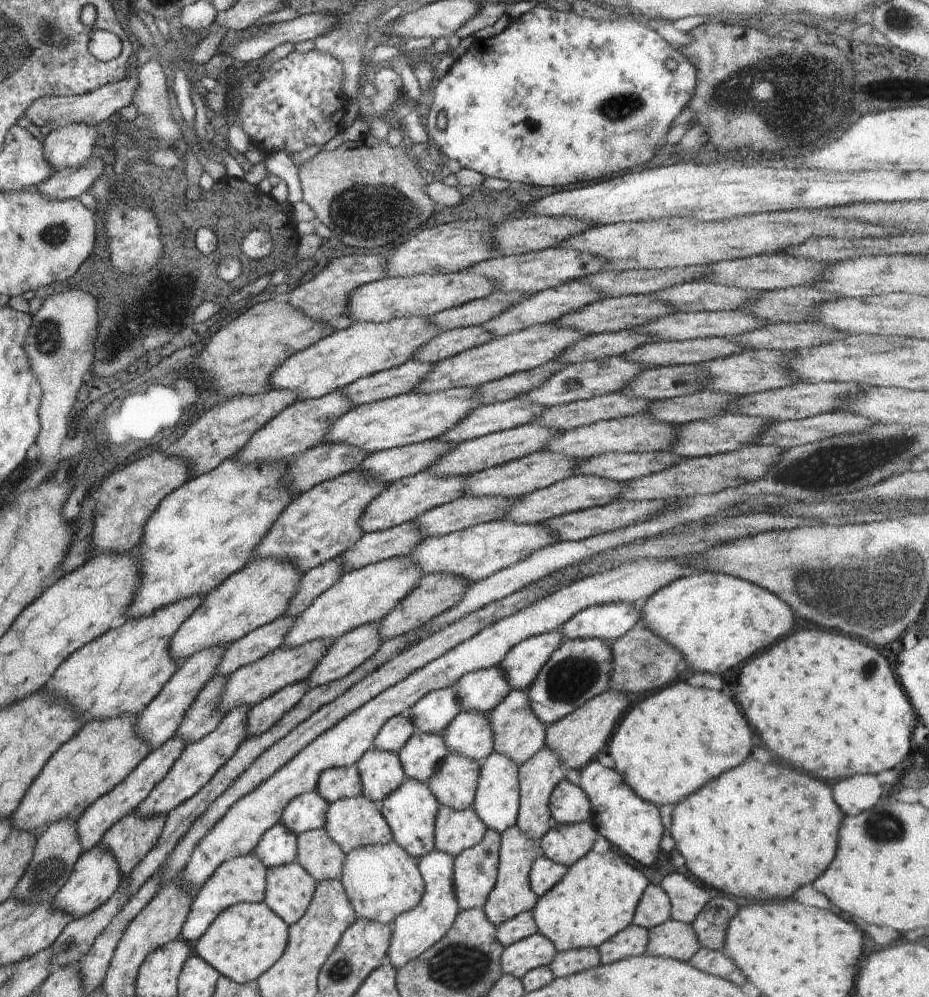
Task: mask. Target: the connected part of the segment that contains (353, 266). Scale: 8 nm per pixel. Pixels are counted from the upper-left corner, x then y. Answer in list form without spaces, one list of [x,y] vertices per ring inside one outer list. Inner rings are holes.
[[[380,254],[340,256],[323,267],[322,272],[315,273],[312,280],[296,286],[294,290],[286,293],[286,303],[294,306],[296,310],[300,310],[302,314],[306,314],[308,318],[334,328],[334,331],[348,328],[358,322],[358,320],[350,318],[346,312],[352,290],[377,280],[384,280],[386,278],[386,259],[387,256],[380,256]]]

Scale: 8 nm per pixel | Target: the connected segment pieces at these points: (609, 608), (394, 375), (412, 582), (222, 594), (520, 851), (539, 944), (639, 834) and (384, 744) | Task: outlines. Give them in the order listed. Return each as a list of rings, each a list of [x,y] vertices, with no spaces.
[[[628,601],[595,605],[578,612],[559,632],[563,641],[600,638],[614,642],[629,632],[642,616],[638,604]]]
[[[410,360],[396,368],[376,372],[370,376],[355,380],[341,388],[352,400],[352,406],[405,395],[414,391],[418,384],[430,374],[432,364]]]
[[[410,555],[382,560],[344,573],[334,586],[322,592],[302,614],[295,617],[284,638],[284,645],[296,648],[312,640],[333,640],[360,626],[378,623],[415,588],[416,582],[424,575]]]
[[[276,558],[252,559],[242,570],[232,573],[224,582],[206,593],[198,610],[188,617],[170,640],[170,652],[176,660],[186,658],[208,648],[227,646],[240,640],[249,632],[283,616],[288,610],[292,596],[296,594],[302,572]]]
[[[513,825],[501,833],[497,882],[484,907],[486,917],[495,928],[518,914],[534,909],[537,897],[530,889],[529,873],[532,864],[538,858],[538,844],[529,835],[522,832],[517,825]]]
[[[539,933],[504,947],[501,955],[502,974],[522,979],[530,970],[549,967],[557,954],[552,942]]]
[[[591,761],[580,772],[579,788],[591,803],[589,820],[597,834],[642,866],[652,866],[661,851],[664,835],[659,808],[640,799],[615,769],[605,768],[597,761]]]
[[[400,713],[384,724],[374,740],[374,747],[399,754],[415,731],[416,726],[410,714]]]

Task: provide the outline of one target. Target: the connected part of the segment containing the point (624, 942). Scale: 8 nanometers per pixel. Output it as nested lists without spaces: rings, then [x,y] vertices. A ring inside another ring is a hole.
[[[633,924],[618,932],[612,939],[606,940],[599,948],[601,965],[608,965],[620,960],[645,955],[649,937],[644,928]]]

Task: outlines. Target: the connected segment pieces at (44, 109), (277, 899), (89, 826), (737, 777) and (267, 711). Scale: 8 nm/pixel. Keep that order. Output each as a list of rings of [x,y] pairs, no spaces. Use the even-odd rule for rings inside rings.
[[[135,69],[123,80],[112,82],[109,86],[98,87],[94,91],[76,96],[42,96],[27,109],[26,117],[38,128],[48,128],[49,131],[56,130],[60,126],[66,126],[70,122],[80,122],[95,126],[98,122],[110,118],[112,114],[120,111],[124,106],[134,102],[134,94],[138,90],[138,76]]]
[[[297,863],[267,868],[266,883],[265,904],[288,926],[302,919],[318,884]]]
[[[175,733],[170,740],[166,740],[160,747],[153,748],[151,754],[142,763],[139,763],[139,766],[122,783],[118,784],[107,795],[104,795],[104,800],[100,800],[100,804],[96,804],[96,808],[91,806],[87,808],[76,824],[79,844],[82,845],[83,851],[90,851],[102,843],[103,837],[110,828],[123,820],[124,816],[130,815],[130,812],[135,812],[139,804],[142,804],[151,794],[156,784],[168,774],[176,759],[184,752],[186,745],[187,743]]]
[[[748,758],[675,806],[671,838],[686,859],[688,870],[708,888],[740,898],[782,901],[791,899],[798,886],[815,882],[831,866],[842,818],[830,786],[822,780],[780,764],[762,764]]]
[[[307,680],[284,687],[248,710],[248,735],[260,736],[294,708],[310,690]]]

